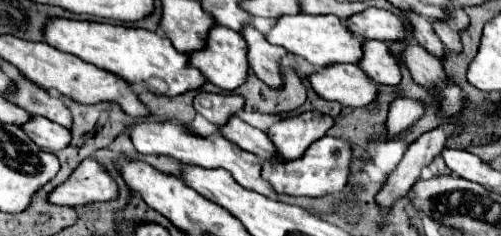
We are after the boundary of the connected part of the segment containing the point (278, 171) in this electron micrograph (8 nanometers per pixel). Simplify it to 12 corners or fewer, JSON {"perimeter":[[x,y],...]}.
{"perimeter":[[323,137],[301,159],[265,163],[277,193],[325,197],[349,181],[349,141]]}

